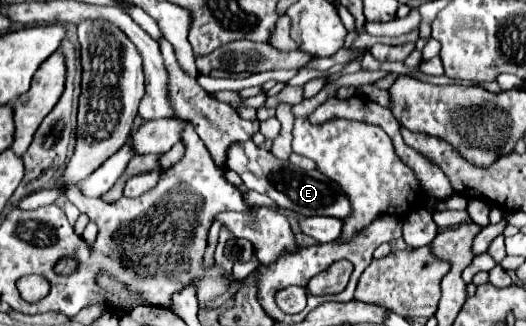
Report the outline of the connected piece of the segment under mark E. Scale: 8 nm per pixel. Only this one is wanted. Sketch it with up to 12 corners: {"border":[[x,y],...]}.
{"border":[[251,140],[229,148],[245,188],[301,216],[349,216],[341,188]]}

